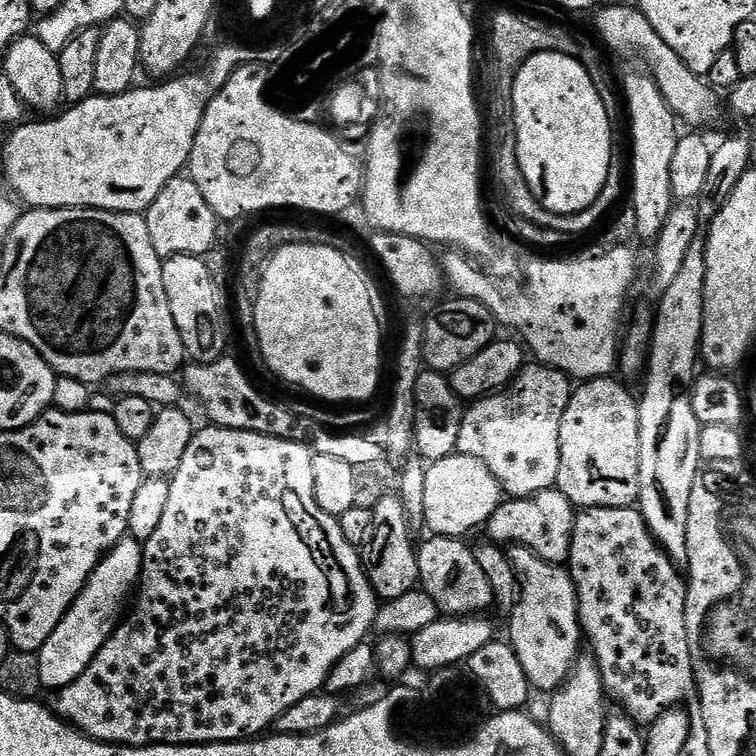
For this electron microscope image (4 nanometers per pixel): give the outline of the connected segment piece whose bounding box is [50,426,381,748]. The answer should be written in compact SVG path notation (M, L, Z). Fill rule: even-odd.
M207 427L193 435L182 457L182 466L178 466L170 478L170 499L162 513L162 523L148 540L143 541L144 561L138 591L131 605L132 613L130 608L117 623L116 632L106 646L94 654L94 662L90 662L90 666L86 666L86 670L70 682L70 686L59 689L55 693L56 701L50 704L57 716L79 728L84 735L104 744L144 748L148 744L222 744L259 737L267 733L277 718L290 710L290 706L321 691L328 683L330 670L334 670L334 666L342 662L350 650L365 643L369 639L368 631L371 633L376 626L376 613L380 610L381 601L368 581L361 553L346 542L339 519L326 514L326 510L318 506L318 498L314 498L314 453L305 444L293 440L246 430Z

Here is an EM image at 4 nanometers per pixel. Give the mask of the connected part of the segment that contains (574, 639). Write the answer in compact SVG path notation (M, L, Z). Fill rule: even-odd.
M516 546L507 555L521 584L520 601L510 613L512 621L508 624L509 637L507 636L507 639L510 641L512 649L518 654L518 662L522 662L522 670L526 670L526 678L532 683L533 689L540 691L541 688L547 694L552 694L568 679L582 648L576 587L567 567L546 562L542 558L538 558L538 554L534 554L528 548Z

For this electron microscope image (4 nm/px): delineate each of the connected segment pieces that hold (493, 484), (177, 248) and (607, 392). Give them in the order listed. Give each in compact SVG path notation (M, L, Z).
M453 454L428 464L424 522L431 535L467 537L467 532L472 532L475 528L483 529L487 525L490 514L498 510L504 499L504 489L498 478L478 458Z
M188 174L176 176L170 182L166 182L166 186L162 186L162 194L154 198L144 221L150 230L150 242L154 242L154 250L158 250L162 258L169 256L204 258L218 242L216 236L218 218L214 210L210 210L210 202L206 202L202 190L198 190L198 186Z
M603 376L597 380L583 381L573 391L570 402L562 414L560 427L560 461L556 491L570 498L572 507L586 508L630 508L640 498L640 459L638 454L642 442L638 442L640 429L640 406L637 397L616 378Z

